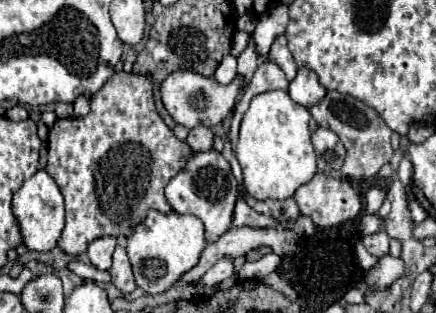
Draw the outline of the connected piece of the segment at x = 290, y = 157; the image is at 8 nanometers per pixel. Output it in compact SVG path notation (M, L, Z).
M282 89L258 93L250 101L240 125L236 157L242 167L244 187L254 199L286 199L292 197L300 185L312 181L316 175L316 153L310 137L316 127L310 111L294 103Z

